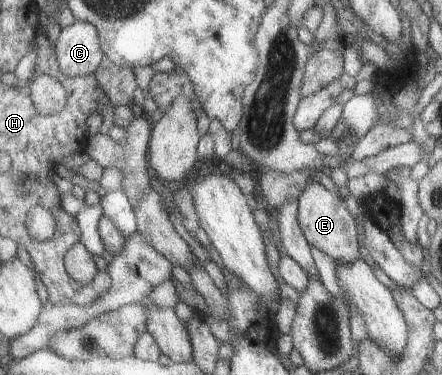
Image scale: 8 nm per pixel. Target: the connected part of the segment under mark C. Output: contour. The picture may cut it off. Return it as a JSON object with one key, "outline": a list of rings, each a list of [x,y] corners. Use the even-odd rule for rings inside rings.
{"outline":[[[81,20],[62,29],[54,49],[61,71],[74,79],[93,75],[105,57],[96,25]]]}

